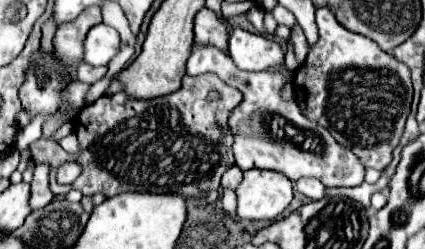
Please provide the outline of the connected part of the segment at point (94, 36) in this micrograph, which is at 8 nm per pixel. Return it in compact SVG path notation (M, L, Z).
M104 22L90 28L84 40L84 58L82 62L90 66L108 66L110 60L120 52L120 36L112 26Z

